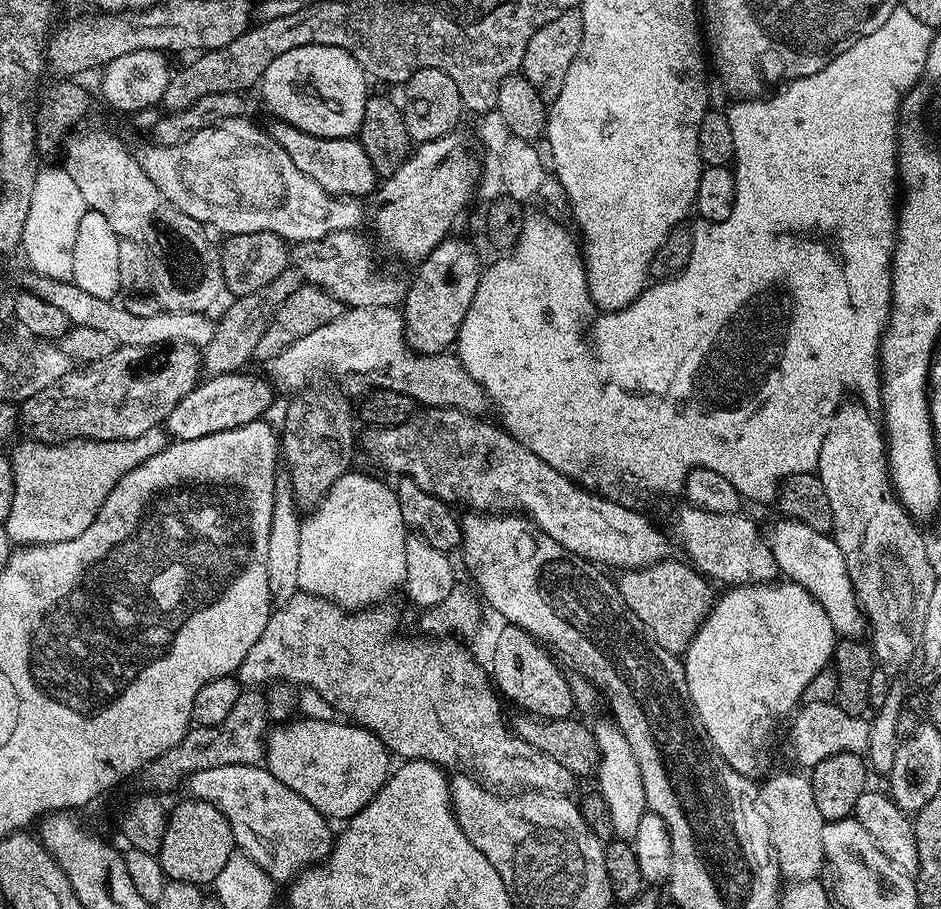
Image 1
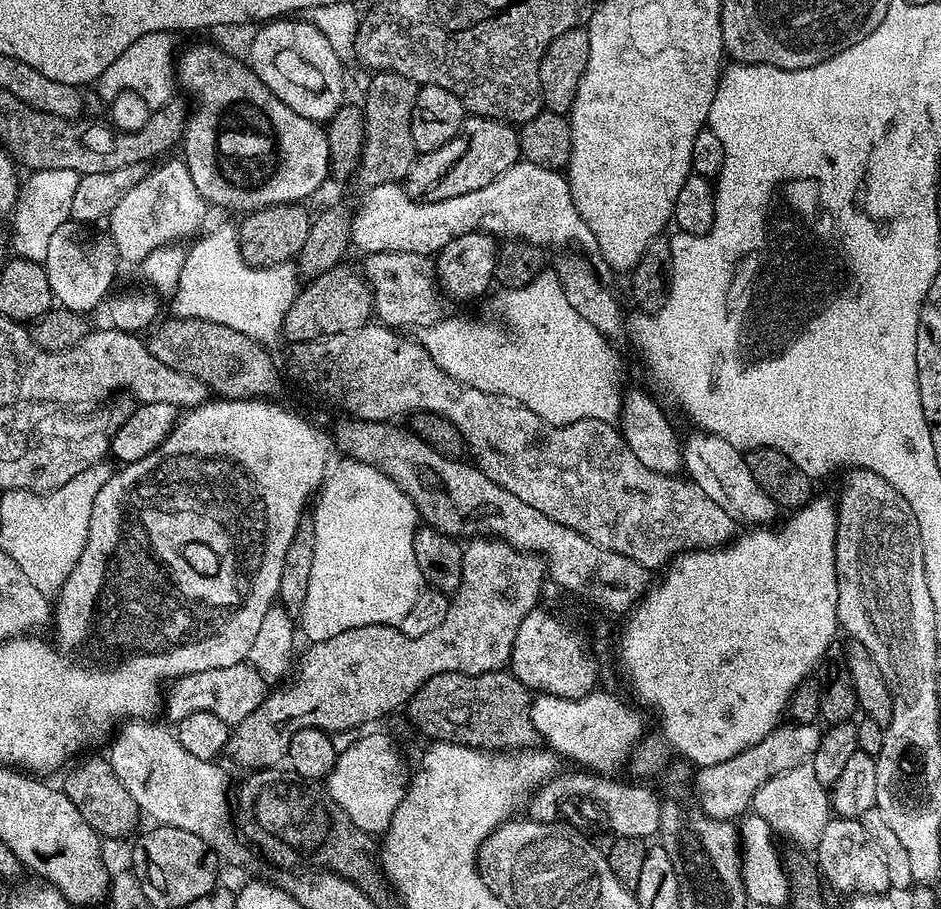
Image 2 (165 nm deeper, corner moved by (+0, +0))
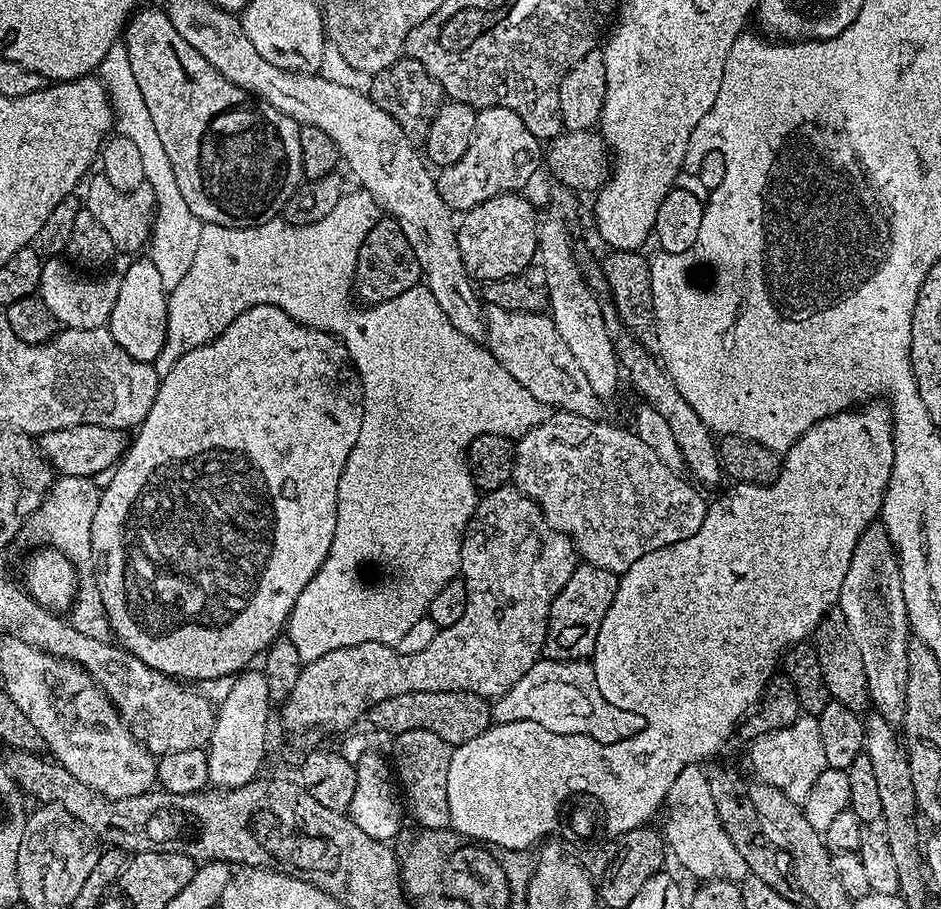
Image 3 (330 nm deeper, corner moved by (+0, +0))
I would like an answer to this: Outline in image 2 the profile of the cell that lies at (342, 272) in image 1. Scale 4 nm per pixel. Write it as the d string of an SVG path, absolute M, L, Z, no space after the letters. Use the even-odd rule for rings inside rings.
M370 252L363 257L362 273L375 293L375 315L379 323L393 330L423 330L445 319L446 296L437 280L432 256L409 252Z

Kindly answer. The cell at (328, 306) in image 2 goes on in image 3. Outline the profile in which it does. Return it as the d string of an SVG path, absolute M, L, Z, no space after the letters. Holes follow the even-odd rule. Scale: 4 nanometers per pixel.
M391 217L377 220L369 234L359 247L356 271L353 281L356 283L356 295L367 305L381 304L400 297L406 290L417 287L422 280L421 267L414 257L413 248L402 234L401 227Z

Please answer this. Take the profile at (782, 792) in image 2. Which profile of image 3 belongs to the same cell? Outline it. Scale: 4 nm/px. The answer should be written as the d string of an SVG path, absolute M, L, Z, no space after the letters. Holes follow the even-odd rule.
M801 714L790 726L756 737L751 741L750 748L752 764L756 767L755 779L774 786L774 790L780 790L786 798L797 802L808 797L810 790L814 790L814 782L818 782L818 774L829 767L822 746L822 734L818 730L818 719L814 716Z

